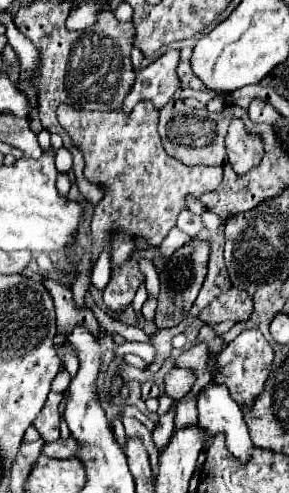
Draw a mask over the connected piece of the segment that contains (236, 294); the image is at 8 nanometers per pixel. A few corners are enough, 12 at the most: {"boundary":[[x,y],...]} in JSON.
{"boundary":[[230,288],[212,300],[198,318],[204,324],[248,320],[254,300]]}

